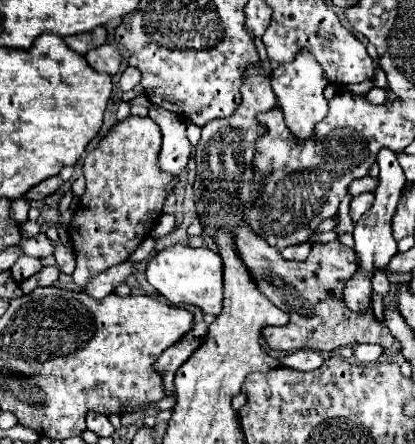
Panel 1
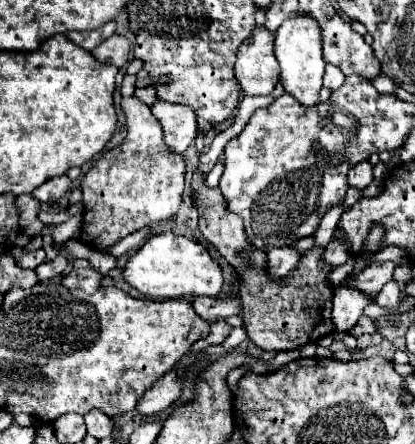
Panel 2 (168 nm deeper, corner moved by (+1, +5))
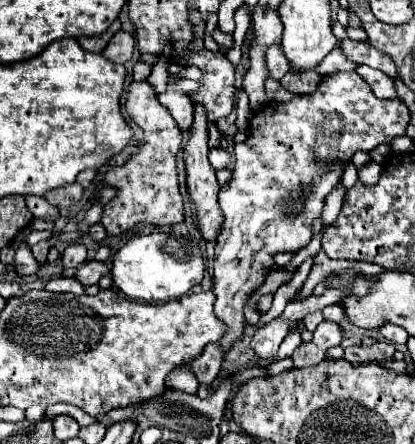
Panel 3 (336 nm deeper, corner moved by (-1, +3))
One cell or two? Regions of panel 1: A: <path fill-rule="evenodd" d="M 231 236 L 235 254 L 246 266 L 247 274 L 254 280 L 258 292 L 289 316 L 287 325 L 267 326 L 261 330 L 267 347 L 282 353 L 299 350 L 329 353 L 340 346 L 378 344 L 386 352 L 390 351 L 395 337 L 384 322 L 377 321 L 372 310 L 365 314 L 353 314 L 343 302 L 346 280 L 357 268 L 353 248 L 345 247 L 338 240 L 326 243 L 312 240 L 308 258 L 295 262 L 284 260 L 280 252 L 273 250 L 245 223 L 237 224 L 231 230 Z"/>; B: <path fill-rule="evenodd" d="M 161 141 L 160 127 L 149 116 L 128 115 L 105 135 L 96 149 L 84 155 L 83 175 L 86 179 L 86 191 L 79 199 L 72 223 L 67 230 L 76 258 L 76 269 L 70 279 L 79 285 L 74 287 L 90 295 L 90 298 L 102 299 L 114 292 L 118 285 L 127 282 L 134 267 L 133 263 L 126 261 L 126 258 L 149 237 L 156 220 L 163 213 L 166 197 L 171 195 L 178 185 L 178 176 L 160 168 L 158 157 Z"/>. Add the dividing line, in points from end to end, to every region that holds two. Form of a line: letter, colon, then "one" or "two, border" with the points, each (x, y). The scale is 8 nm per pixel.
A: one
B: two, border (125, 261), (118, 262), (108, 269), (94, 274), (82, 289)

